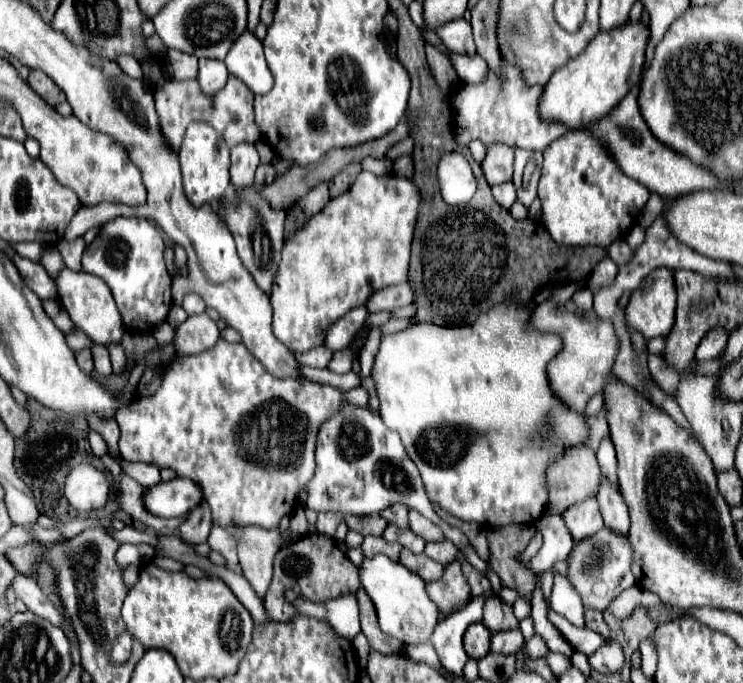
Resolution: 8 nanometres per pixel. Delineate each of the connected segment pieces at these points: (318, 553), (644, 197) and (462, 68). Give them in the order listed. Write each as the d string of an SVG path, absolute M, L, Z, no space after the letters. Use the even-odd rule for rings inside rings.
M313 532L313 534L307 534L305 538L291 542L289 546L283 546L275 554L273 582L265 596L267 612L285 612L287 610L285 590L293 588L295 584L299 584L301 594L311 602L321 602L321 600L339 598L345 594L355 594L359 590L357 566L351 564L351 560L341 552L341 548L329 536Z
M567 132L561 140L555 140L543 152L543 170L539 180L539 200L543 206L543 224L557 244L569 247L597 245L609 248L615 240L625 238L627 232L639 218L645 202L649 200L649 190L637 180L629 180L623 172L617 172L617 164L609 160L603 144L597 144L593 136L585 132Z
M451 54L449 56L459 80L463 82L473 82L473 84L479 84L479 80L485 78L485 72L487 72L487 62L479 56L479 54L473 54L473 56L467 56L467 54Z

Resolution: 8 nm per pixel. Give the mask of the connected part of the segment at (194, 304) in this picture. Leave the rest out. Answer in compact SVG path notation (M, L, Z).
M189 292L189 296L185 296L185 298L183 298L181 306L183 306L183 310L185 310L189 316L199 314L199 312L205 312L205 302L203 302L203 300L201 300L201 296L197 296L195 292L193 292L193 294Z

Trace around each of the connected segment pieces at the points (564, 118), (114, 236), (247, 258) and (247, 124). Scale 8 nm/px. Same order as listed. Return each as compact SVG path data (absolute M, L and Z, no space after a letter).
M629 20L611 32L599 32L577 58L571 58L565 66L555 70L541 98L541 116L561 120L569 128L583 128L607 116L641 80L647 44L649 28L641 22Z
M115 218L103 224L99 236L87 246L81 268L99 276L111 288L117 310L129 330L153 330L165 322L171 308L171 276L163 262L161 232L147 218Z
M231 188L231 194L225 198L225 222L235 238L237 254L249 274L255 278L257 286L269 296L277 268L281 262L281 248L283 248L283 222L285 212L273 212L261 198L259 190L253 188Z
M233 76L227 80L225 88L215 92L213 96L203 94L195 80L185 80L185 82L167 80L163 86L153 88L153 98L155 98L155 110L159 115L161 130L176 153L191 122L211 124L225 138L229 148L241 142L259 140L257 126L253 124L253 92L249 92L249 88L245 88L245 84L241 84L241 80Z

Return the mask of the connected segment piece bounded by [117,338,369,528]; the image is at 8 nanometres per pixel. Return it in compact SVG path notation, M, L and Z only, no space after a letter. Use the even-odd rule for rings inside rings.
M221 338L211 350L183 356L183 360L177 356L173 366L169 364L155 396L135 398L129 408L117 414L121 428L119 452L129 462L147 462L159 468L169 466L177 476L199 484L211 506L213 522L221 528L247 524L277 528L279 520L295 510L299 488L305 488L313 476L317 428L333 416L345 400L367 408L369 394L363 386L343 394L333 386L309 382L305 378L275 378L251 356L245 344L231 344Z

